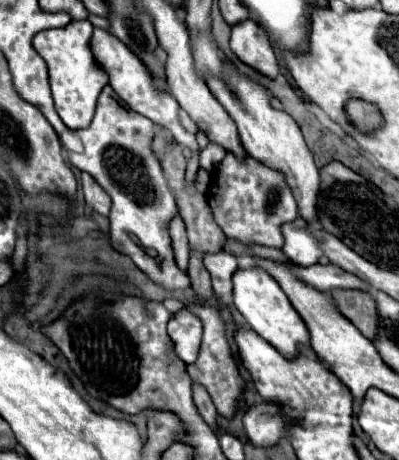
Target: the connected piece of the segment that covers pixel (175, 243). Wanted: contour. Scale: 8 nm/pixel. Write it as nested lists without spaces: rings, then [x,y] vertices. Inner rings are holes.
[[[180,212],[170,220],[170,238],[172,238],[172,250],[174,258],[180,270],[188,270],[188,236],[186,236],[186,224],[182,222]]]

